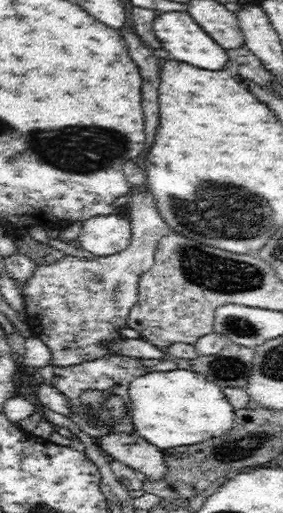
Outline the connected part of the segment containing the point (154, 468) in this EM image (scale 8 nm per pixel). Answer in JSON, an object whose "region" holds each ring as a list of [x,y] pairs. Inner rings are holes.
{"region":[[[111,432],[95,441],[110,460],[123,462],[146,480],[155,481],[165,476],[167,468],[162,449],[149,444],[139,433]]]}

